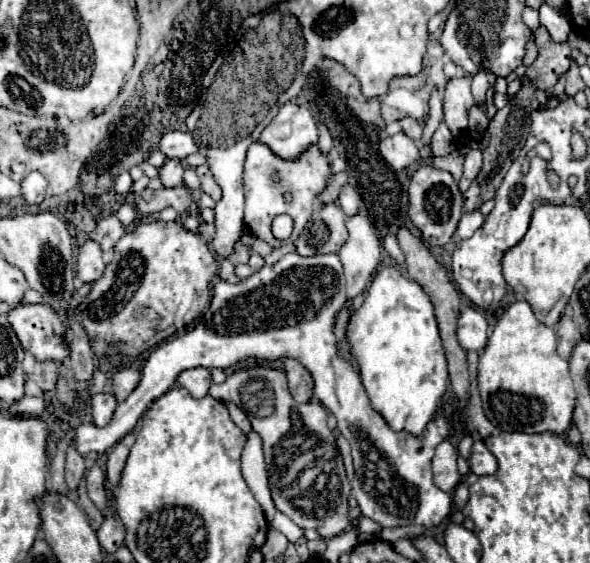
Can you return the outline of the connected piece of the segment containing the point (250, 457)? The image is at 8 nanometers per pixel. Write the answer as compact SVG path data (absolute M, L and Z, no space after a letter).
M251 432L247 436L247 444L241 456L241 470L243 470L243 478L249 484L251 492L255 494L257 502L261 504L267 520L271 522L277 508L271 500L271 490L267 484L267 468L265 468L265 460L263 460L263 446L261 446L261 438Z

